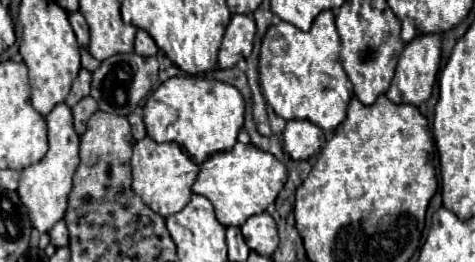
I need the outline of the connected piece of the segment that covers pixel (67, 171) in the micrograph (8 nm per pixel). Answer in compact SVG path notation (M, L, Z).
M66 103L56 105L50 115L46 117L48 123L48 143L50 149L44 155L42 161L36 165L30 165L22 171L20 175L20 185L18 185L18 195L24 207L28 209L28 219L32 227L36 227L40 233L48 233L56 221L60 221L66 213L66 199L72 189L72 175L78 167L78 135L72 127L72 111Z

